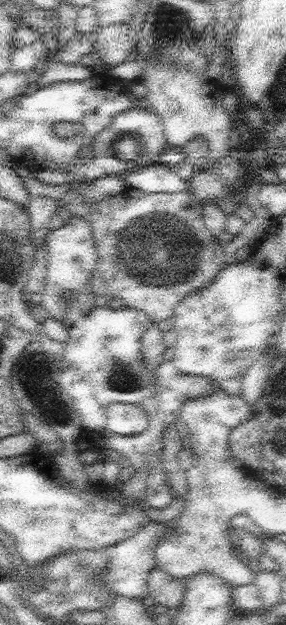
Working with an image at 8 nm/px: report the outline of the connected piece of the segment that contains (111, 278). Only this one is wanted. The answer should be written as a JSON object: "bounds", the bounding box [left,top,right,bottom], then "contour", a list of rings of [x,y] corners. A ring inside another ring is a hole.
{"bounds":[61,187,225,323],"contour":[[[125,187],[125,189],[123,189],[121,193],[117,193],[115,197],[107,197],[107,199],[103,199],[103,201],[99,201],[99,203],[89,203],[89,201],[85,199],[85,195],[81,195],[81,193],[69,189],[69,191],[63,195],[61,201],[65,203],[65,209],[71,211],[73,217],[85,219],[85,221],[89,223],[91,231],[93,231],[93,241],[95,241],[95,247],[97,247],[97,263],[95,263],[95,269],[93,269],[91,279],[89,279],[89,289],[91,289],[91,293],[93,293],[93,295],[107,295],[109,301],[111,301],[113,297],[121,297],[121,299],[123,299],[123,307],[141,309],[153,323],[159,323],[159,321],[163,321],[163,319],[173,319],[173,309],[177,307],[177,303],[183,301],[185,297],[197,293],[199,289],[205,289],[209,283],[213,283],[213,279],[217,277],[217,273],[225,267],[225,263],[223,263],[223,243],[221,243],[217,237],[211,235],[211,231],[207,229],[207,225],[205,225],[205,221],[203,221],[203,205],[201,205],[199,201],[195,201],[193,195],[187,193],[187,191],[179,191],[179,193],[143,193],[143,191],[127,189],[127,187]]]}

